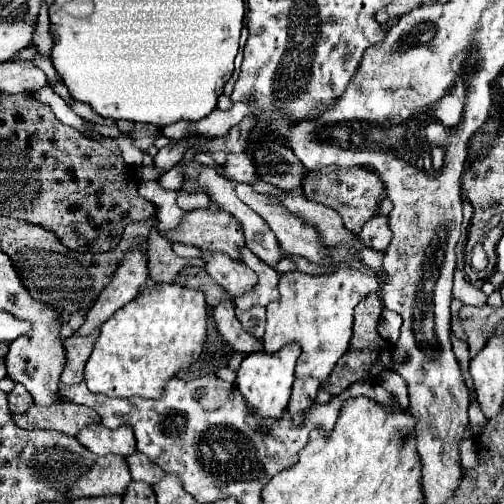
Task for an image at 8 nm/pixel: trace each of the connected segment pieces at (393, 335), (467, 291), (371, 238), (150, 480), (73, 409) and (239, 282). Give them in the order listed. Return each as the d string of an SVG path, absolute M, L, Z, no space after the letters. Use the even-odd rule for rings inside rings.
M383 309L381 323L379 323L379 335L383 335L387 341L395 343L399 339L399 329L401 329L401 317L389 309Z
M455 271L455 283L453 283L453 297L461 299L465 305L475 305L475 307L481 307L485 305L487 301L487 295L477 289L473 283L469 283L463 275L463 271Z
M375 215L375 217L371 217L371 221L367 221L367 225L359 233L359 237L371 249L385 251L387 245L391 243L391 229L387 225L387 215Z
M143 453L129 455L127 457L127 463L129 463L129 469L131 469L133 479L145 481L147 485L155 485L165 475L165 471L159 465L155 465L153 461L149 461L149 457L143 457Z
M59 401L51 407L33 405L25 415L13 415L15 425L23 429L53 429L75 437L81 429L91 423L99 423L99 415L85 405Z
M205 251L205 271L231 295L241 297L243 293L251 291L257 285L257 273L251 271L241 261L231 259L229 255L217 251Z

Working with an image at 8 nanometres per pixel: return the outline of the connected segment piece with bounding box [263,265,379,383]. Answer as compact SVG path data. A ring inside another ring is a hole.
M339 265L339 269L329 275L305 275L297 271L281 275L281 299L267 305L265 351L277 353L287 343L297 343L301 347L301 357L295 377L315 377L319 383L325 383L353 337L354 308L373 291L379 291L379 279L375 275L353 271L345 265Z

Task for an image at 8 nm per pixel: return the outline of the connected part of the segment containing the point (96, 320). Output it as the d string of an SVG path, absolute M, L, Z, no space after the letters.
M135 245L125 255L125 261L119 265L107 289L101 293L101 297L95 301L95 305L87 313L87 319L79 327L79 333L89 335L91 331L99 329L117 309L133 301L133 297L141 291L141 287L147 285L147 279L149 279L149 273L147 273L145 251L139 245Z

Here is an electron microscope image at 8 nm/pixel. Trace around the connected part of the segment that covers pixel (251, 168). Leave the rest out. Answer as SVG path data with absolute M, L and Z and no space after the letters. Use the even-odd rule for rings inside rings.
M229 153L227 155L227 163L223 165L223 169L225 169L225 175L229 179L235 179L235 181L253 183L253 181L259 179L253 161L249 161L249 155L245 155L245 153L241 153L241 155Z

